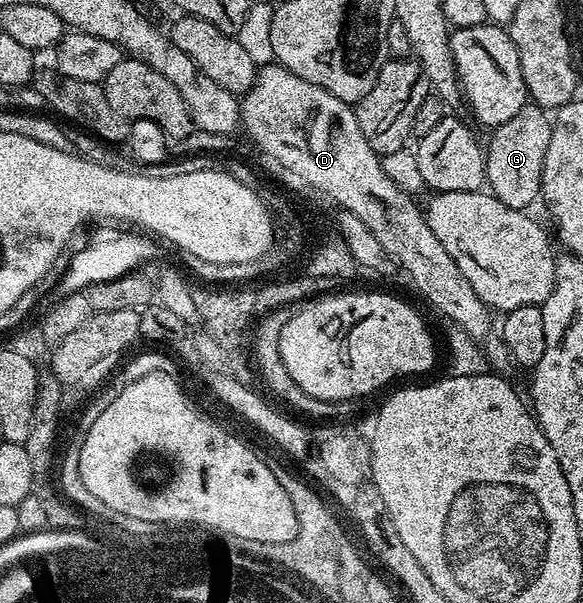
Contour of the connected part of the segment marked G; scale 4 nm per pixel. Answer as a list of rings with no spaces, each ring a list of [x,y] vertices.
[[[529,100],[524,103],[506,124],[498,124],[486,138],[486,153],[484,156],[484,177],[487,189],[506,208],[527,211],[528,205],[535,198],[541,197],[540,181],[542,168],[546,160],[546,148],[550,148],[550,132],[553,119],[549,111]]]

